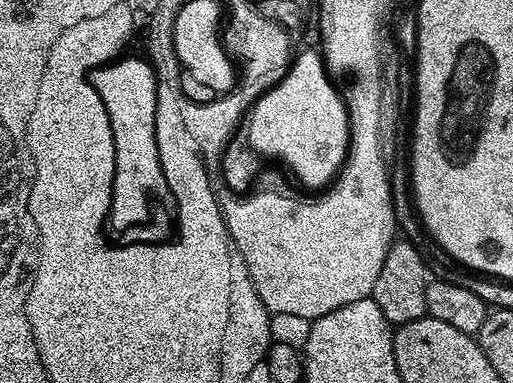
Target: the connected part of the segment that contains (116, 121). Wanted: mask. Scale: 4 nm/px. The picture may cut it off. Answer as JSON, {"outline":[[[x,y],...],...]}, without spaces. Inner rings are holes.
{"outline":[[[117,58],[93,68],[90,83],[98,94],[110,118],[110,130],[116,155],[116,169],[112,187],[116,190],[116,208],[112,220],[120,220],[120,236],[116,240],[144,239],[151,244],[158,238],[169,238],[174,232],[174,205],[172,195],[162,174],[155,141],[155,102],[157,73],[147,59],[124,60]]]}

